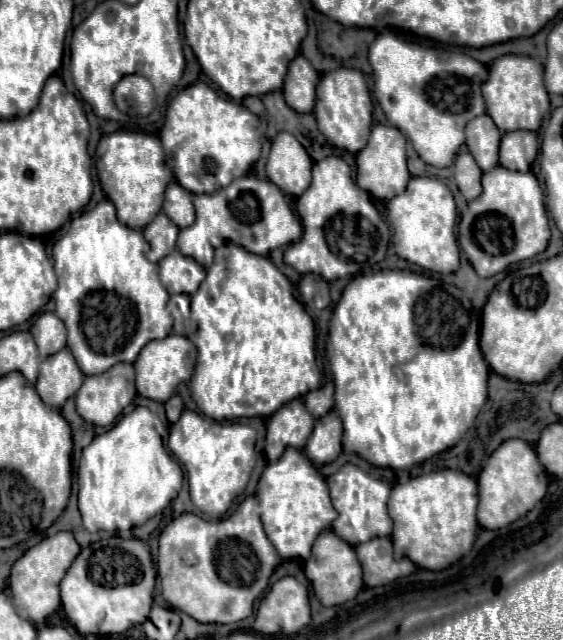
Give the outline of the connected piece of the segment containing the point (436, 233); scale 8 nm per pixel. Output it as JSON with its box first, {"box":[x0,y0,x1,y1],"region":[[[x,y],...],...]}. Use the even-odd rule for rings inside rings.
{"box":[388,176,460,274],"region":[[[426,176],[410,178],[406,190],[388,202],[388,222],[392,226],[392,244],[400,258],[442,274],[458,270],[460,254],[454,238],[456,204],[446,184]]]}

